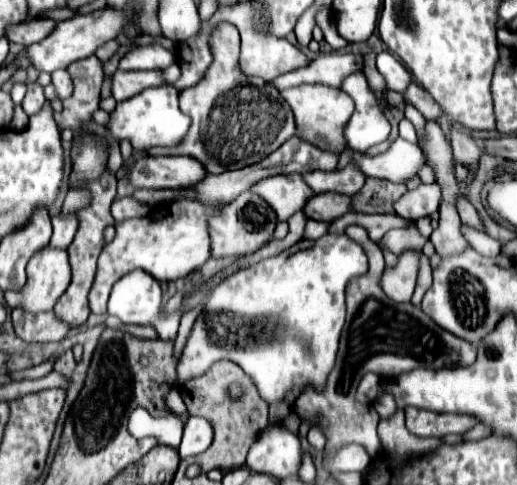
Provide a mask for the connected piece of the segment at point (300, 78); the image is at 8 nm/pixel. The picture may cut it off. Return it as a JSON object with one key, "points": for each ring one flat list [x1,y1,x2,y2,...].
{"points":[[330,52,330,54,320,54,308,68,300,68,284,76,278,76,274,84,280,90,290,86,300,86,300,84,312,84,312,82,340,88,346,76,354,72,362,72,362,68,364,68,364,58,360,54]]}

